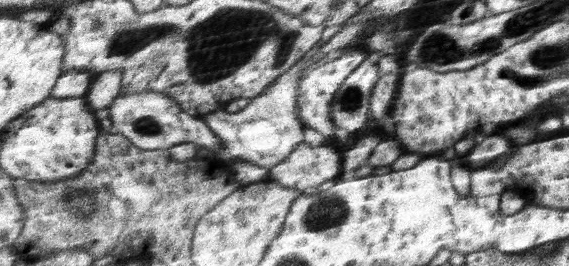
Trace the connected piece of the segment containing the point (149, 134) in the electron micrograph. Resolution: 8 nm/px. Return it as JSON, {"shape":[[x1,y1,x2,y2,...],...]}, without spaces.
{"shape":[[122,91,114,106,107,111,113,121,114,133,126,135,131,142,144,150,170,149,180,143,196,143,200,148,212,150,215,157,220,155,222,143,201,118,190,117,173,99,158,91,140,91,132,94]]}

